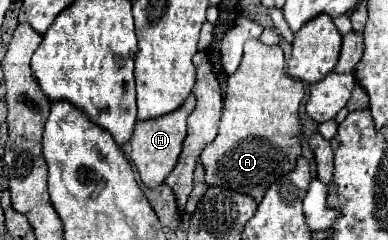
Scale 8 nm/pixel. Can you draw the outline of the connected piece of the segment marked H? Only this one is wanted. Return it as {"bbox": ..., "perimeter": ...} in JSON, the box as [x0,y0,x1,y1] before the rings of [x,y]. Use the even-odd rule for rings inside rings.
{"bbox":[131,94,195,188],"perimeter":[[[191,94],[185,104],[181,108],[177,108],[177,112],[171,112],[169,116],[159,116],[157,120],[141,120],[135,124],[135,132],[131,138],[131,160],[139,170],[141,182],[147,188],[157,188],[165,182],[165,178],[169,176],[169,172],[175,168],[177,158],[181,154],[181,146],[187,134],[187,116],[191,114],[191,110],[195,108],[195,96]]]}

